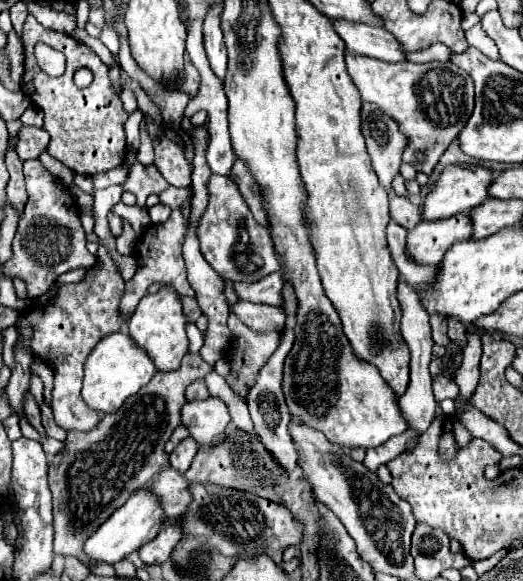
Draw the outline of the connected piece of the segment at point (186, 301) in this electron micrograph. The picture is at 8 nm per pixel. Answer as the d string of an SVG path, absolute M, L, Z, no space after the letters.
M181 296L183 312L188 320L195 322L201 315L202 311L194 297Z

